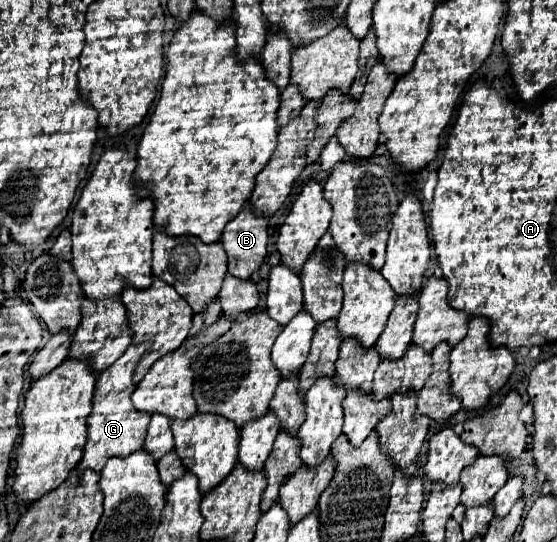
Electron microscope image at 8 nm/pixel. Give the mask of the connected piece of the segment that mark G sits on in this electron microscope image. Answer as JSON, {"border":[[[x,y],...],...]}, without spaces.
{"border":[[[151,340],[141,342],[141,344],[131,344],[123,352],[121,358],[117,358],[109,368],[99,372],[97,388],[95,388],[95,396],[93,396],[93,412],[89,414],[89,420],[87,420],[87,432],[89,432],[87,434],[87,444],[85,444],[85,450],[83,450],[83,458],[79,462],[81,472],[87,470],[87,468],[91,468],[95,472],[101,472],[107,458],[127,456],[127,454],[143,448],[151,414],[135,410],[135,406],[131,404],[131,394],[135,390],[133,374],[135,374],[137,362],[149,346],[151,346]]]}

